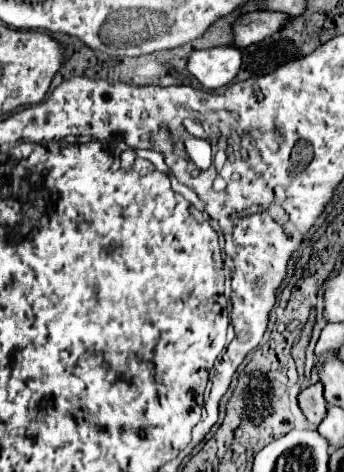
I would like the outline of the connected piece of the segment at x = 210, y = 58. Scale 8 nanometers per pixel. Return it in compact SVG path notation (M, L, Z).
M233 46L195 50L189 58L189 72L207 88L219 90L235 80L241 66L241 52Z

